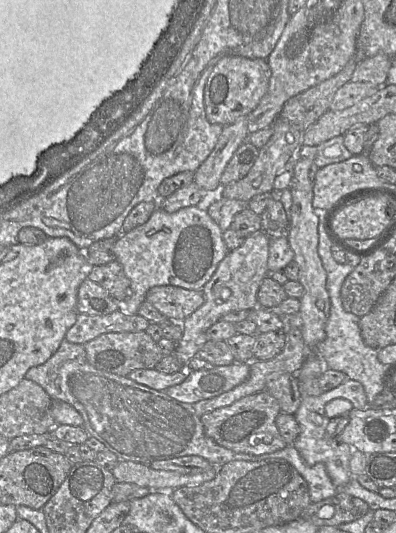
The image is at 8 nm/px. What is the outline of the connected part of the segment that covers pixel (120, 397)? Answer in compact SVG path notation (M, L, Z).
M64 339L58 350L44 364L30 368L25 378L39 384L53 401L72 405L82 416L83 426L89 435L99 439L120 461L131 461L154 468L154 465L160 465L162 461L193 455L221 467L234 460L280 458L291 463L306 480L311 502L316 503L336 495L338 489L332 483L326 466L323 463L307 465L293 445L287 445L271 454L255 456L233 452L218 445L205 434L201 418L195 413L193 404L232 390L243 383L249 373L249 363L241 362L214 366L209 370L193 370L182 383L165 391L158 391L136 383L129 377L95 368L87 361L84 345Z

